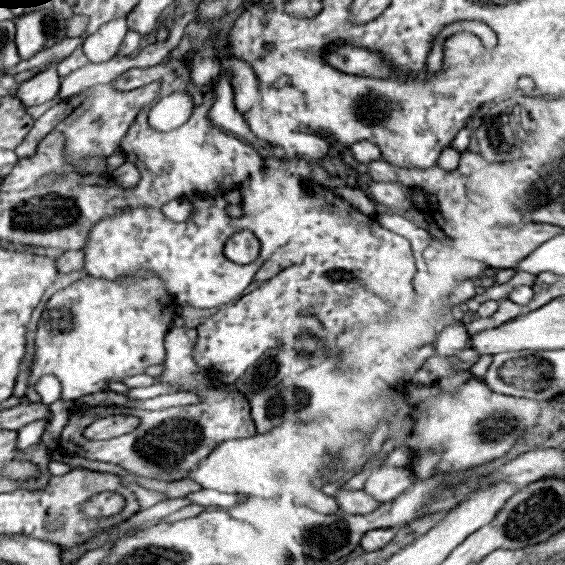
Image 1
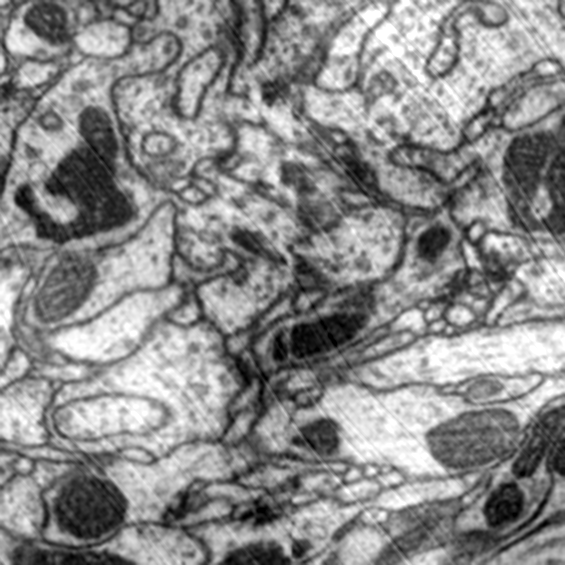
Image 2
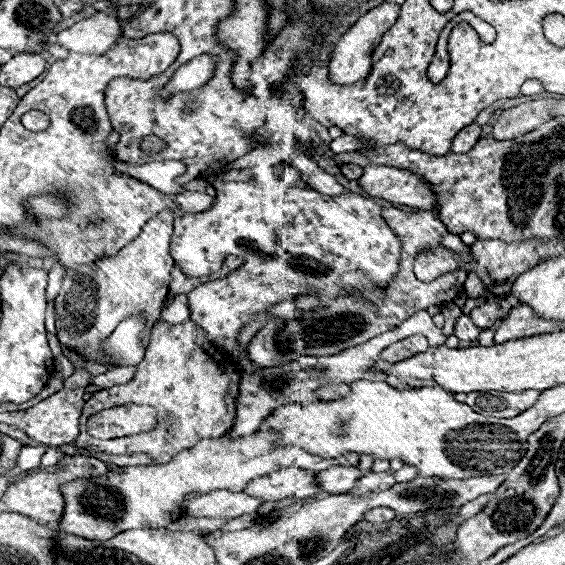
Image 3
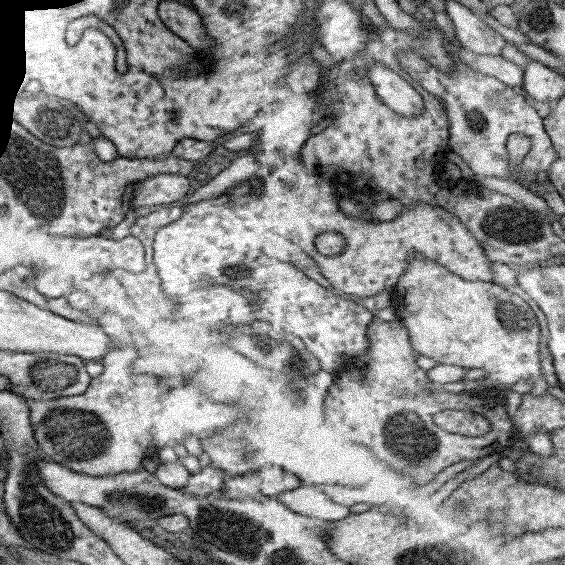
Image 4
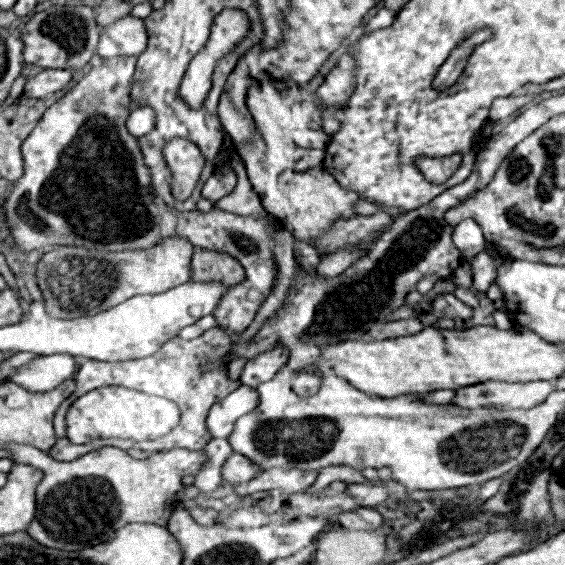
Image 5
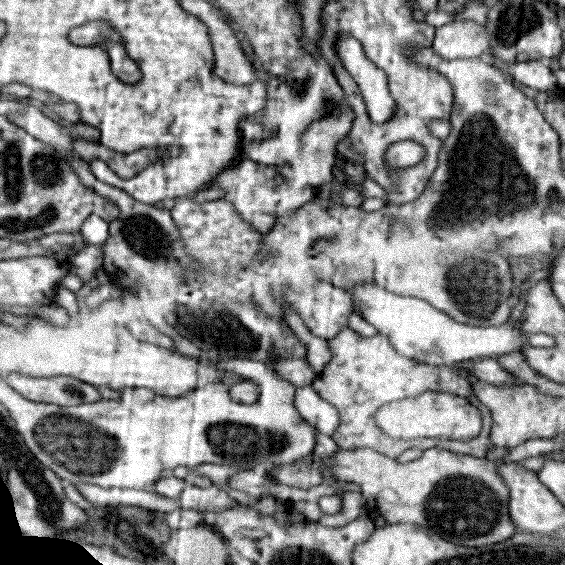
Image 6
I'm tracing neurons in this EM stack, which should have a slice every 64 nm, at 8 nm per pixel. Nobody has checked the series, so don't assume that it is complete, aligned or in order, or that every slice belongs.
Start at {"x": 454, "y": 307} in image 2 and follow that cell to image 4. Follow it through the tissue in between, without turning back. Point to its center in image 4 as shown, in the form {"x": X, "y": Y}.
{"x": 77, "y": 300}

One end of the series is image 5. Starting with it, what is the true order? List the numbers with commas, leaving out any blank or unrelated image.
5, 6, 2, 3, 4, 1

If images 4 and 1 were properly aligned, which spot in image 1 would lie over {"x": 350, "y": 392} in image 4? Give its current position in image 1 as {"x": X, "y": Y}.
{"x": 222, "y": 396}

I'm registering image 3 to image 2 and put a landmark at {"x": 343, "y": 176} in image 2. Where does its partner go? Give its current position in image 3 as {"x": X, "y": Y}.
{"x": 326, "y": 171}

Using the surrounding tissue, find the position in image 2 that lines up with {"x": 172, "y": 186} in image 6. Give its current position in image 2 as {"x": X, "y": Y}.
{"x": 409, "y": 194}

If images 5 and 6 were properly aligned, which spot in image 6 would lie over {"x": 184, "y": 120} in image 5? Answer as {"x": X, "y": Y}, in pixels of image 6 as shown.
{"x": 392, "y": 130}

